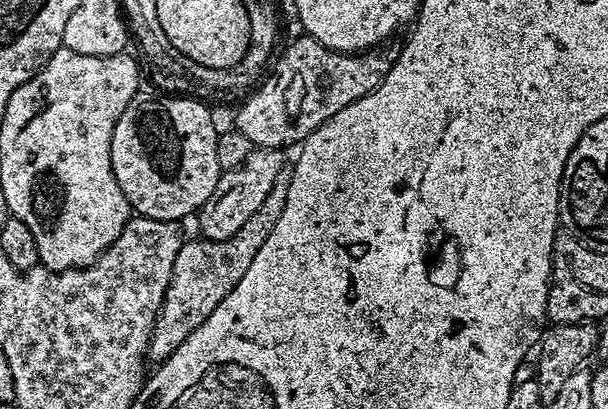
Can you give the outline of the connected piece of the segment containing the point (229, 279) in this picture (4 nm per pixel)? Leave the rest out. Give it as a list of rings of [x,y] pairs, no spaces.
[[[286,166],[279,170],[279,178],[275,178],[275,186],[271,186],[271,194],[267,194],[267,202],[239,226],[239,230],[226,240],[206,240],[196,238],[182,243],[179,254],[175,258],[173,280],[165,292],[165,300],[161,304],[161,311],[157,321],[153,323],[153,333],[149,339],[148,359],[154,362],[165,360],[187,339],[193,331],[231,294],[231,290],[247,274],[251,262],[255,262],[255,254],[259,254],[259,246],[275,230],[275,222],[279,222],[279,214],[283,214],[283,206],[287,202],[287,190],[293,177],[292,167]]]

